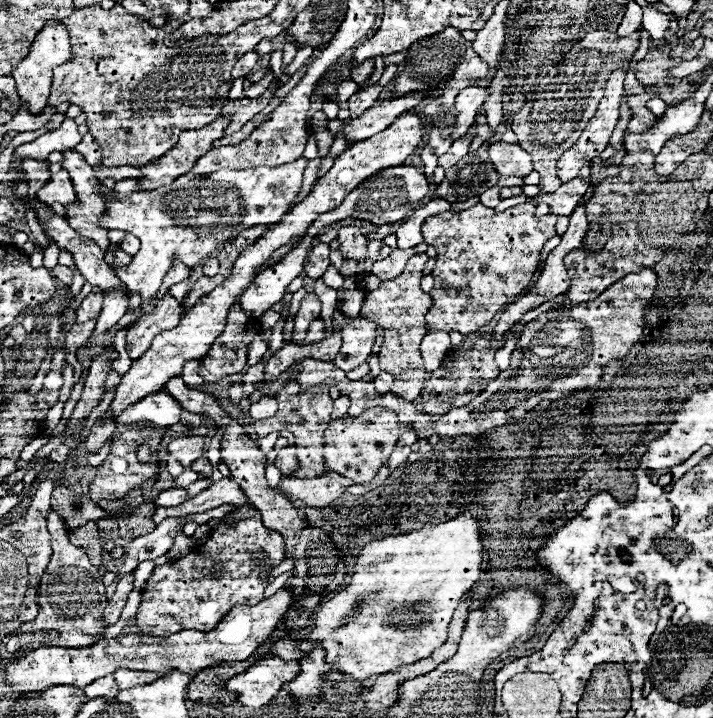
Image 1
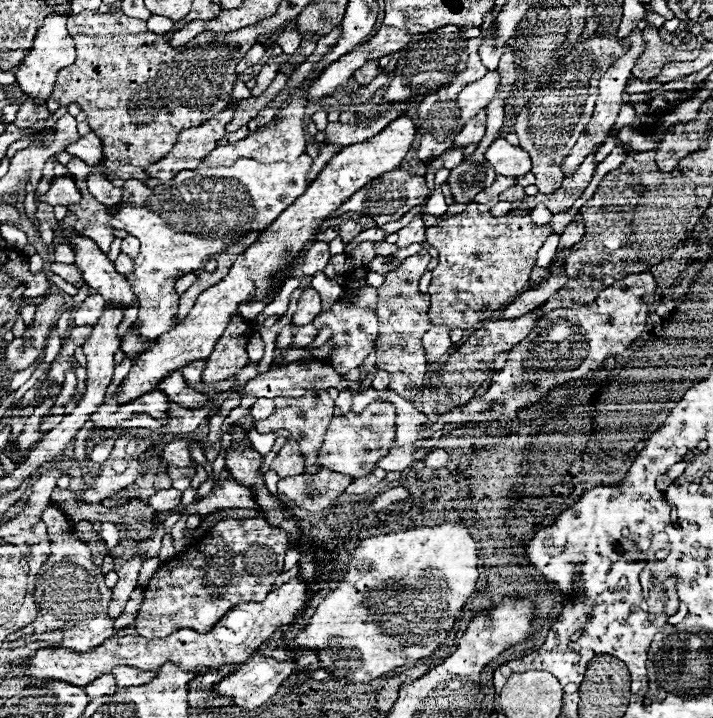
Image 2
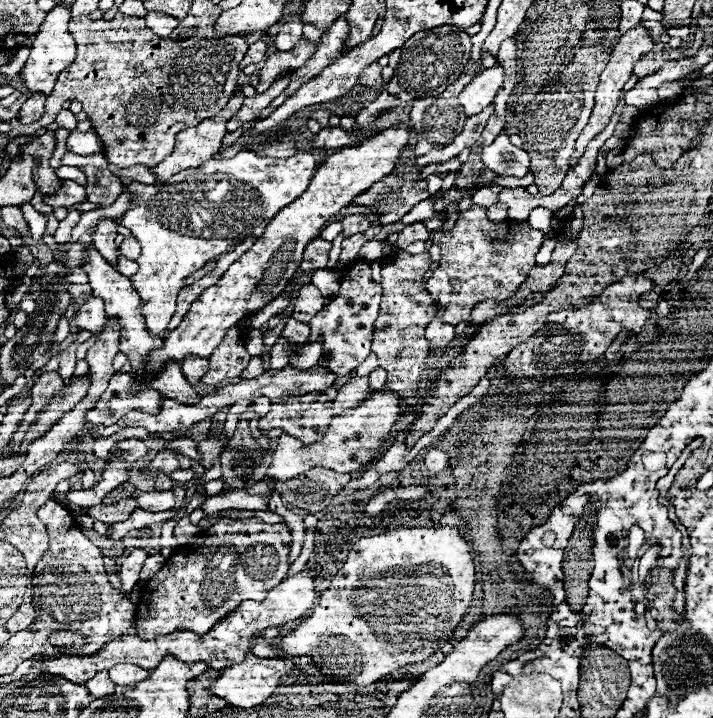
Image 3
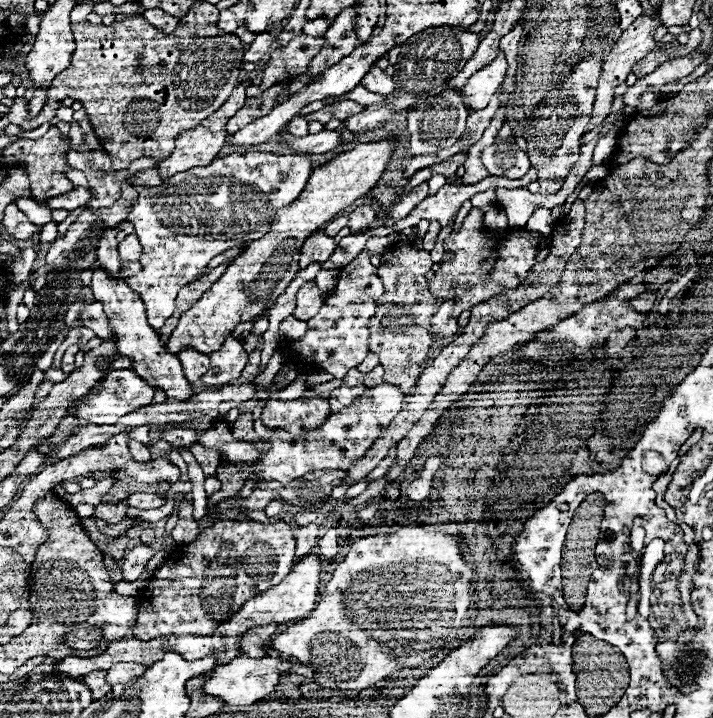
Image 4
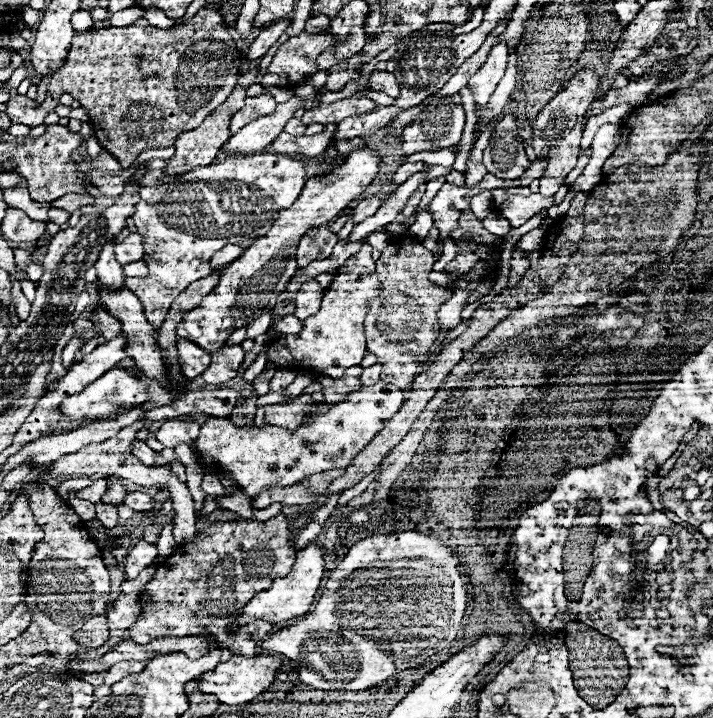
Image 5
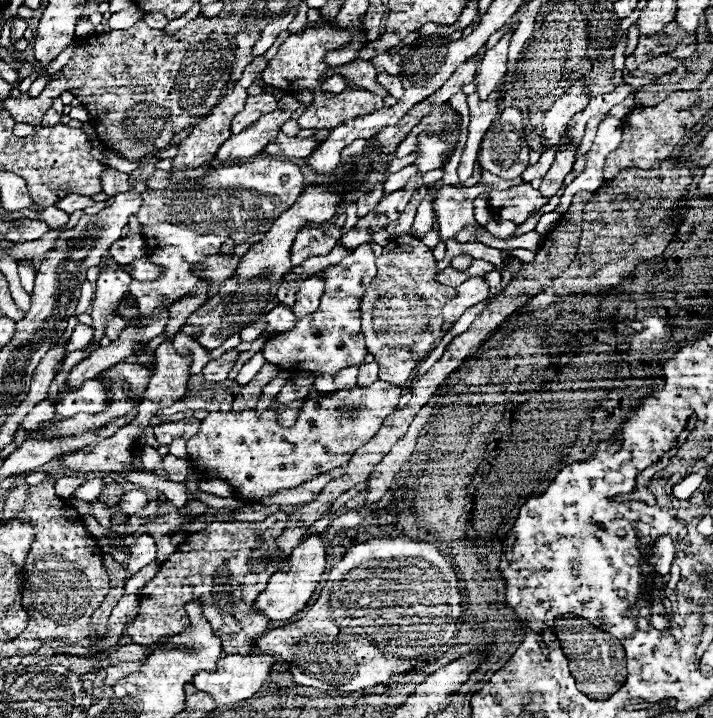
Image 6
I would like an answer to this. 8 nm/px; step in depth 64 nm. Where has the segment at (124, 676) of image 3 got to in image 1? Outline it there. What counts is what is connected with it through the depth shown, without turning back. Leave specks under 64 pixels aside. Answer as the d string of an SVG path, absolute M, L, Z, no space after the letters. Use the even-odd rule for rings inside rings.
M116 670L114 672L116 684L120 686L120 690L126 688L134 688L134 686L144 686L156 680L154 672L142 672L142 670Z

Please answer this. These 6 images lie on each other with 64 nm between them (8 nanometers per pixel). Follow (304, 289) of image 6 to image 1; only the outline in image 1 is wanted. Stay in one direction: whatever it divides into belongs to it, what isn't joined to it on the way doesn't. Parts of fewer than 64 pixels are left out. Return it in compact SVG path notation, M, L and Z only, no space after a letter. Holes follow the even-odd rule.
M308 294L302 304L300 304L300 310L296 312L296 318L294 318L294 340L302 340L308 332L308 326L310 322L314 322L316 318L320 318L320 300L316 294Z

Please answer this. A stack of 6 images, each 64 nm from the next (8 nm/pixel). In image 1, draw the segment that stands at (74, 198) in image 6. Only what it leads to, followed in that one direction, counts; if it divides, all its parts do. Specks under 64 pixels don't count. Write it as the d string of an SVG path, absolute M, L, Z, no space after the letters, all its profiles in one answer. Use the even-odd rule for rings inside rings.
M60 170L58 174L52 174L48 184L44 188L40 188L36 196L38 196L40 202L46 202L50 206L54 202L60 202L60 204L76 202L76 194L74 194L74 188L72 188L72 182L70 182L66 170Z

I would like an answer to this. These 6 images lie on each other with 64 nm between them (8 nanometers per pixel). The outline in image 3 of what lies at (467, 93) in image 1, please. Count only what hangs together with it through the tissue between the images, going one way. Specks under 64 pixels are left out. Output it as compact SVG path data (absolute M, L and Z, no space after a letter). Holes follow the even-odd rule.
M500 64L486 68L482 74L478 74L458 96L460 106L464 108L466 118L482 112L488 104L492 104L496 90L502 86L504 70Z

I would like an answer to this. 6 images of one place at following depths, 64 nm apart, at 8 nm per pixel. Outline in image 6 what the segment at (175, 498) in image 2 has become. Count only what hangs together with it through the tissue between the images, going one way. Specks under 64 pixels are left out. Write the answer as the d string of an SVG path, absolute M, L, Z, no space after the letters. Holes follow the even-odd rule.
M132 490L132 492L126 492L120 500L120 510L122 512L128 512L128 514L134 514L136 510L148 506L148 496L142 492L142 490Z

